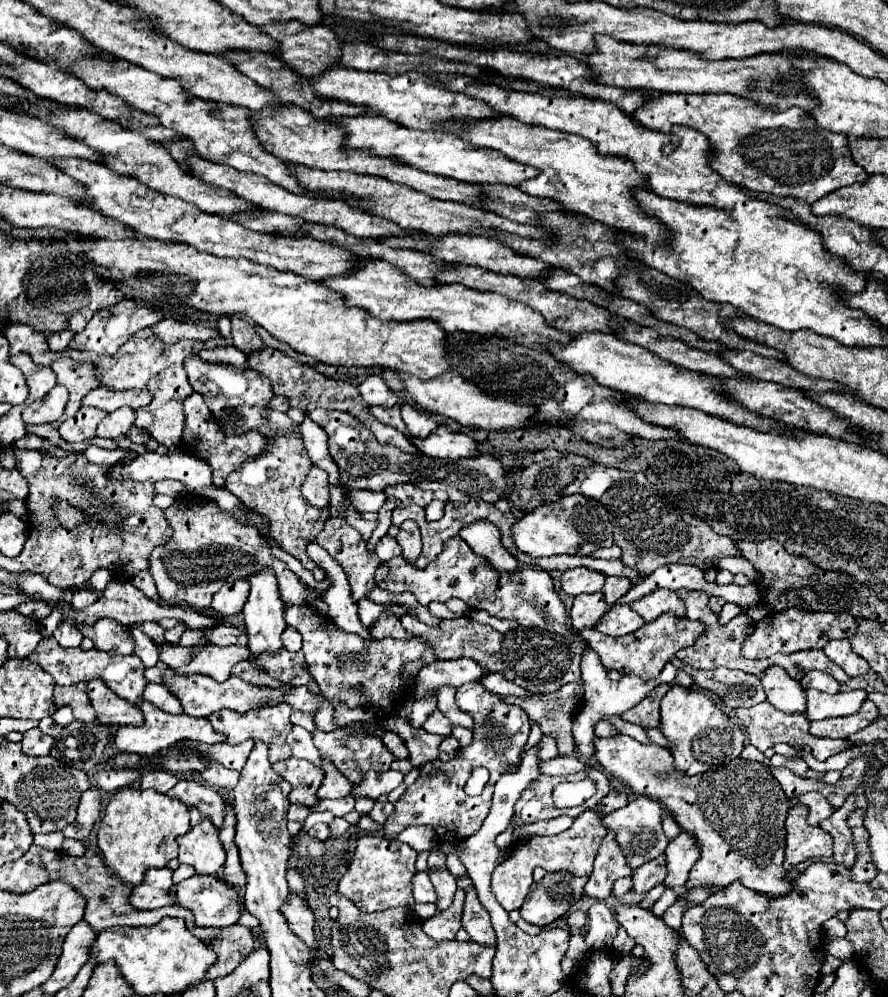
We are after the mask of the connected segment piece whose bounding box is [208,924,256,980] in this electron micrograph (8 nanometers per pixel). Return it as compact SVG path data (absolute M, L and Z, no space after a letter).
M234 924L222 930L222 936L210 944L212 950L218 954L218 962L210 966L208 980L216 980L220 976L228 976L236 970L236 966L256 950L254 936L248 928Z

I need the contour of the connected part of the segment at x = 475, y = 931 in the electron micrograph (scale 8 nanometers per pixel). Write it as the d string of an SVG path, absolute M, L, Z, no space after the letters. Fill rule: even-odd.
M466 908L462 916L462 928L470 934L470 938L484 946L496 946L496 932L490 924L490 916L484 908L472 910Z

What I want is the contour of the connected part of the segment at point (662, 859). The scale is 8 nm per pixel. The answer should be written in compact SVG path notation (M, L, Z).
M660 854L658 858L654 858L652 862L646 862L644 866L640 866L632 874L632 880L634 880L632 894L646 894L656 884L660 884L666 878L666 874L668 874L668 870L666 870L666 856Z

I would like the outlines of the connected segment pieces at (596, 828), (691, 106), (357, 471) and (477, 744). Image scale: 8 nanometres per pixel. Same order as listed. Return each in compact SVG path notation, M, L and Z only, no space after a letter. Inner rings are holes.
M586 810L574 820L574 824L566 832L560 832L556 836L542 836L542 838L530 838L530 840L520 842L514 848L514 852L510 852L510 858L504 864L500 864L492 874L491 889L496 900L508 912L518 910L530 892L530 886L534 882L532 870L536 866L546 868L548 872L566 870L572 874L590 874L594 856L596 856L598 846L602 844L604 836L606 836L606 828L602 826L598 814L594 810Z
M662 94L658 98L646 100L646 106L642 110L636 110L634 118L646 128L666 134L672 132L674 124L690 126L706 134L714 148L712 168L718 170L718 174L724 176L728 182L734 182L748 190L792 196L812 204L842 186L850 186L854 182L862 184L868 178L866 170L862 170L862 166L852 160L848 138L844 134L834 134L830 130L818 128L814 118L808 112L798 110L796 106L788 110L770 110L754 100L738 98L732 94Z
M312 410L308 412L308 418L318 422L326 434L328 434L328 446L332 458L340 466L340 480L344 488L364 488L382 492L388 486L396 484L416 484L422 490L444 490L448 492L452 502L470 502L470 500L484 500L484 502L496 502L502 498L502 494L508 488L506 472L502 470L502 464L490 456L490 454L478 454L470 458L460 460L438 460L430 456L416 456L398 450L390 444L380 444L372 430L368 430L356 416L348 412L336 412L336 410Z
M470 682L470 684L460 686L456 692L456 702L460 710L468 712L474 718L476 738L472 740L470 746L458 750L456 758L446 760L446 762L432 760L420 768L418 780L396 800L394 812L388 816L384 836L390 842L394 842L396 836L404 828L414 826L414 824L424 824L424 826L434 828L438 834L438 840L450 842L450 844L458 844L464 838L476 834L476 830L482 826L482 822L486 820L490 812L496 780L508 768L520 762L520 756L524 752L528 734L530 734L530 720L526 712L522 712L518 706L510 706L502 702L500 696L490 694L488 690L482 690L480 682ZM478 766L484 766L490 770L490 780L480 796L470 798L464 794L462 782L466 782L472 770Z

